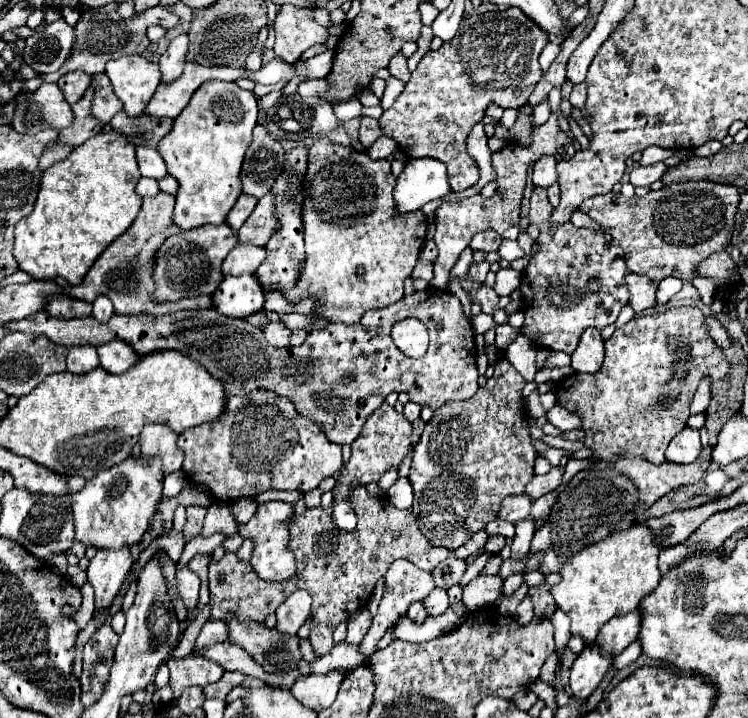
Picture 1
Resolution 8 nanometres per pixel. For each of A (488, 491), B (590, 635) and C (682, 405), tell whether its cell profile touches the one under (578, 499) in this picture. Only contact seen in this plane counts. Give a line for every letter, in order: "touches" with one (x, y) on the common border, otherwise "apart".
A: apart
B: touches (598, 542)
C: touches (643, 458)

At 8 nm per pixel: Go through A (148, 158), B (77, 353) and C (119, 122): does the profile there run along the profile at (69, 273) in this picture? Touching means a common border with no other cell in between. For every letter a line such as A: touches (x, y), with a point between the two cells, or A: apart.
A: touches (137, 163)
B: apart
C: touches (124, 135)

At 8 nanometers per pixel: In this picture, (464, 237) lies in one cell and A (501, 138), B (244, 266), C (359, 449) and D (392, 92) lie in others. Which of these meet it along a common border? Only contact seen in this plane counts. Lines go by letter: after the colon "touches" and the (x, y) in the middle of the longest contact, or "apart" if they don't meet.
A: touches (501, 148)
B: apart
C: apart
D: apart

